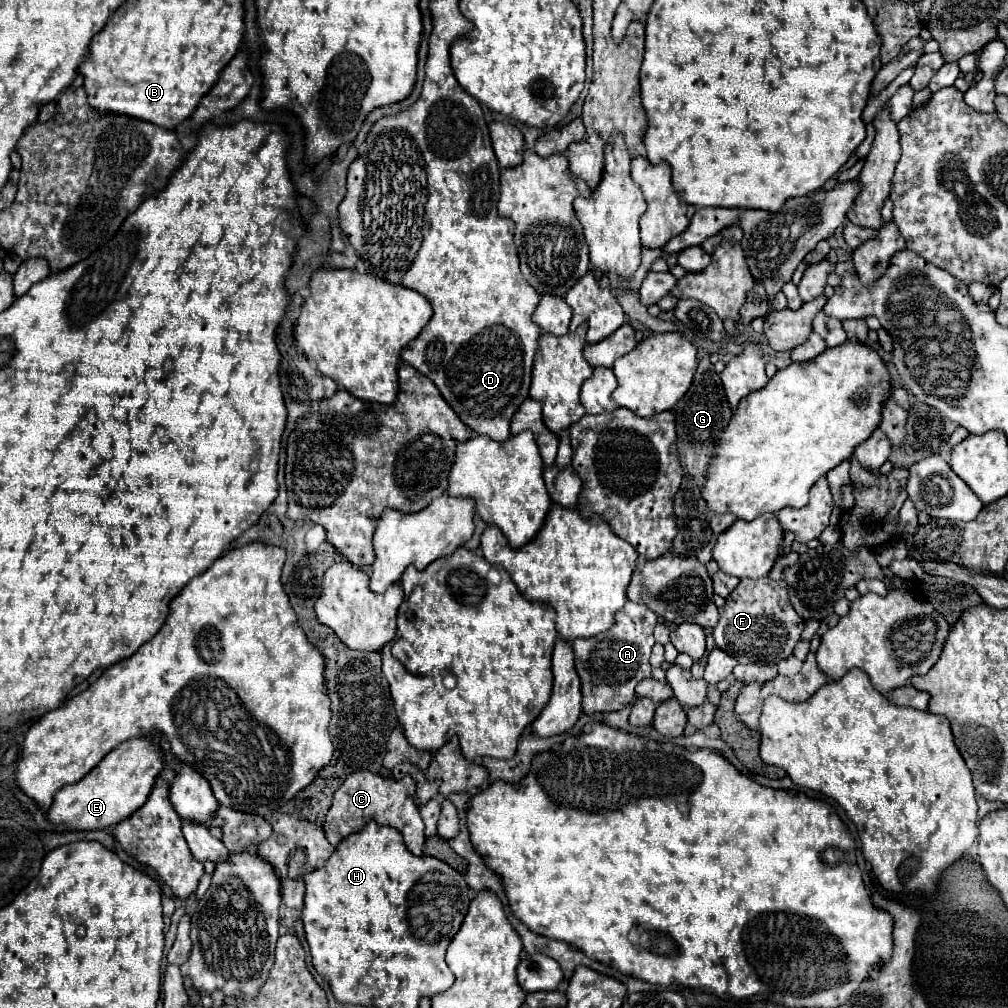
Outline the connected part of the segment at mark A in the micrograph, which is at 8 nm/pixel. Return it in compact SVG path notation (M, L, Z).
M625 602L625 606L615 614L615 624L609 632L591 636L587 640L573 640L575 650L575 668L581 678L583 692L583 710L585 712L613 712L635 700L635 686L643 678L651 676L651 648L653 628L657 616L643 604Z

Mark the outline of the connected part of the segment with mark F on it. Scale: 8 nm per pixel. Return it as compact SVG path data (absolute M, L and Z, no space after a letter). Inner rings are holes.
M769 576L759 580L743 578L725 600L719 614L721 618L713 628L713 638L723 652L731 654L741 664L779 664L783 658L793 654L805 624L789 604L787 584L783 580L775 582Z

